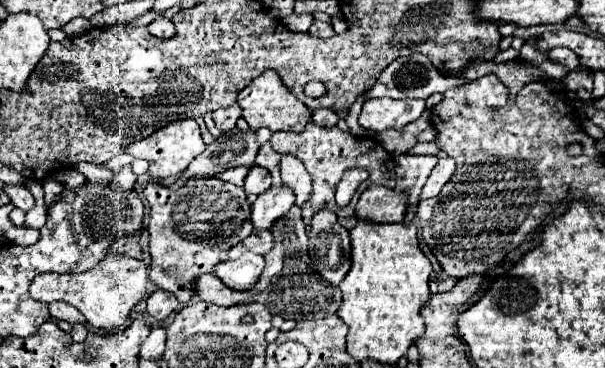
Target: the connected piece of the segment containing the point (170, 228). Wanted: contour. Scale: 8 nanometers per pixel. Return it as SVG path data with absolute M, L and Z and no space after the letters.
M196 181L184 185L182 191L170 191L160 183L144 187L142 195L150 203L150 279L164 291L176 295L180 303L188 303L194 297L194 283L204 273L214 273L216 261L222 255L246 239L252 233L250 205L244 199L234 197L234 187L226 187L222 181Z

